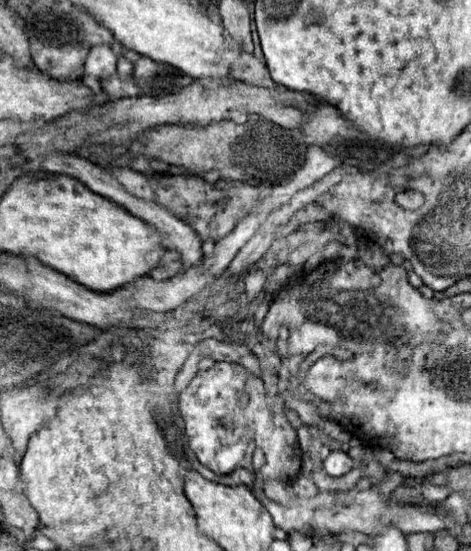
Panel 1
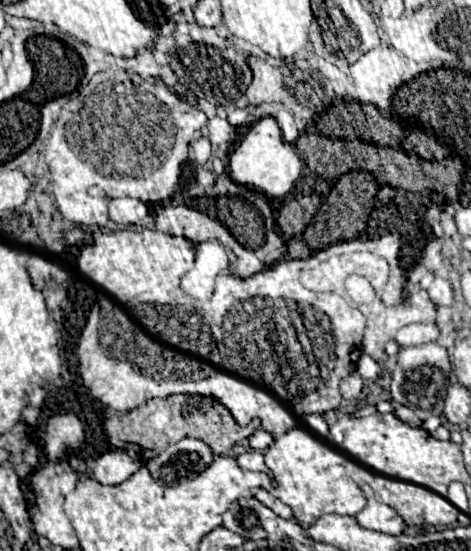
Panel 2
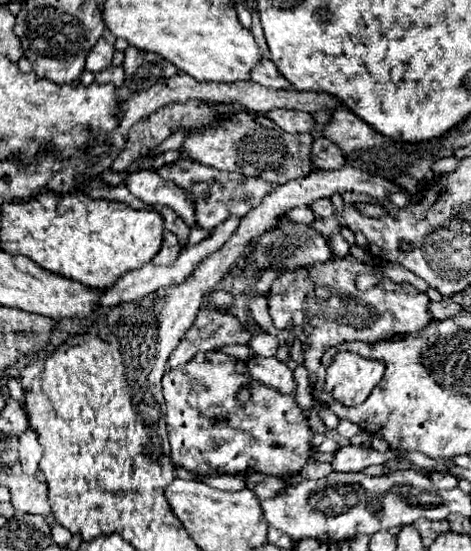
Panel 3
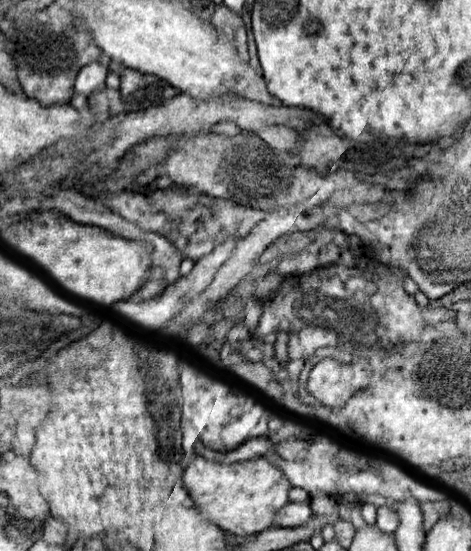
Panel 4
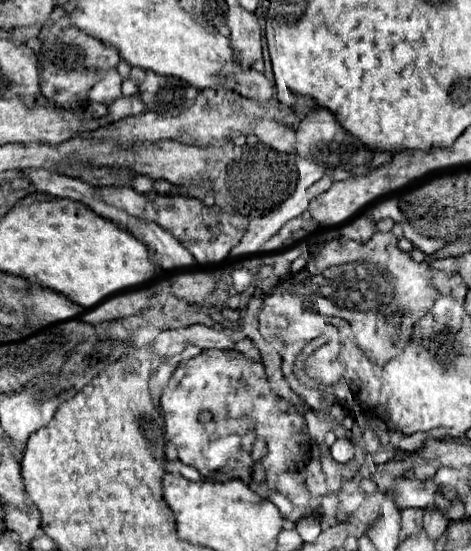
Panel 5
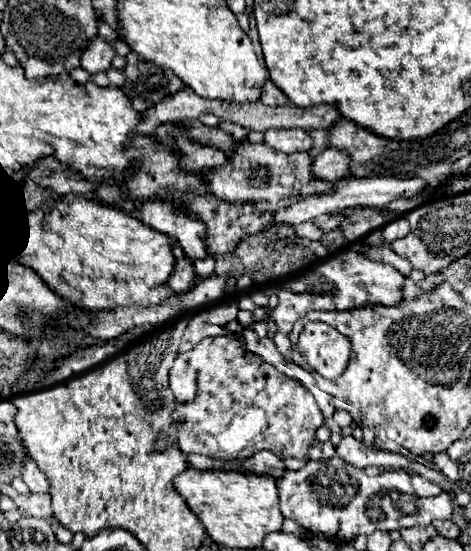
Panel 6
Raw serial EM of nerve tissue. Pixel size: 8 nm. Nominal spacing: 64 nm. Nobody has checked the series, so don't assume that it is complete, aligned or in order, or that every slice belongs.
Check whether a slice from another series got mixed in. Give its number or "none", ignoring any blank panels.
2

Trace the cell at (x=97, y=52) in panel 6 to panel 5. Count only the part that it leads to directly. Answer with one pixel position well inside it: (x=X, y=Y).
(x=107, y=91)

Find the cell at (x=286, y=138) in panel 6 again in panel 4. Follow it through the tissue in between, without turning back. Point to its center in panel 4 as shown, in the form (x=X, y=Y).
(x=283, y=138)

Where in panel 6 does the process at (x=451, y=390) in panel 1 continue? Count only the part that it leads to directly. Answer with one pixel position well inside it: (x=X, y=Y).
(x=409, y=381)

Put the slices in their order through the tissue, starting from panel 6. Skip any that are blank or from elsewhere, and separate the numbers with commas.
6, 3, 4, 1, 5

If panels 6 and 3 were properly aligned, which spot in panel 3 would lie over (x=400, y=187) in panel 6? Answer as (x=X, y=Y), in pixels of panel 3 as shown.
(x=399, y=185)

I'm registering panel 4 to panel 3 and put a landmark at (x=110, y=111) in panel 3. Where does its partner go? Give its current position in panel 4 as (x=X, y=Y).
(x=104, y=132)

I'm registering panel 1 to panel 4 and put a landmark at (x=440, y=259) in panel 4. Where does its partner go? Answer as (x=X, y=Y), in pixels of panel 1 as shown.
(x=440, y=252)

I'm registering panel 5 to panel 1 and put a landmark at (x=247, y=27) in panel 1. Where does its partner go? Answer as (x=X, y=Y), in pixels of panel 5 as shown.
(x=257, y=43)

